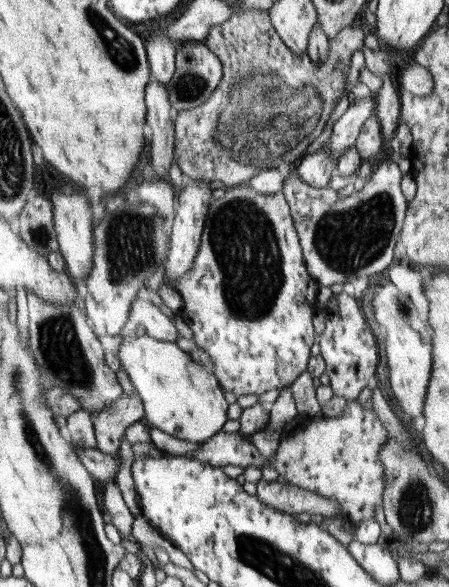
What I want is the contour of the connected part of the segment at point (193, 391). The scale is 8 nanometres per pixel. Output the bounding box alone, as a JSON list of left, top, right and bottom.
[119,333,227,443]

